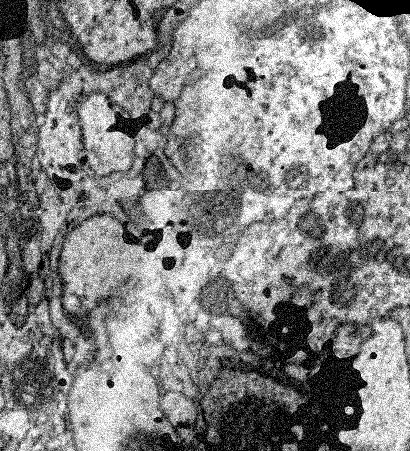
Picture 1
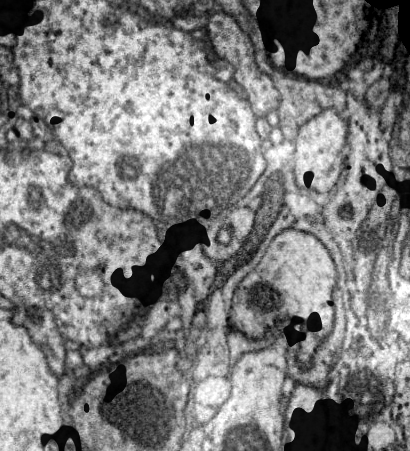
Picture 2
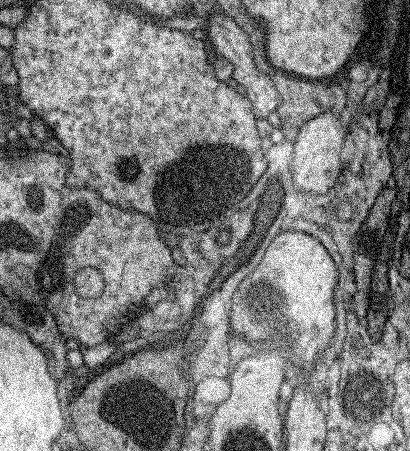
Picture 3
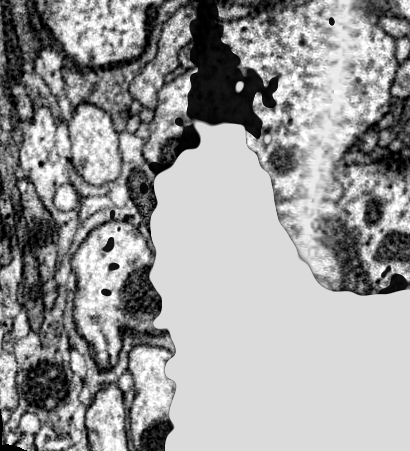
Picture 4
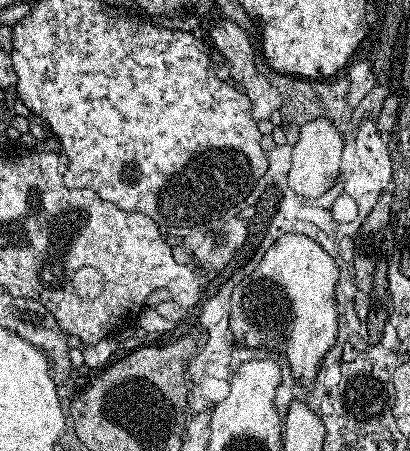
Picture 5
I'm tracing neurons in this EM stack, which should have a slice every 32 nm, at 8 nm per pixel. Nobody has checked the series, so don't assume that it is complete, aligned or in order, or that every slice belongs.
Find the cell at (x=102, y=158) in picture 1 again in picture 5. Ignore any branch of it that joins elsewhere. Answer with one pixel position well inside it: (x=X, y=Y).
(x=317, y=158)

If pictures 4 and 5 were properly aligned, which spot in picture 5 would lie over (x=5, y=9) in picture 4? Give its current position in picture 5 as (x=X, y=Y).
(x=405, y=21)

